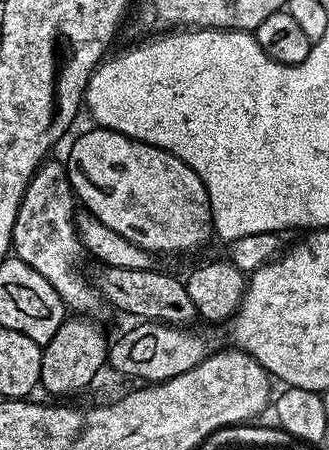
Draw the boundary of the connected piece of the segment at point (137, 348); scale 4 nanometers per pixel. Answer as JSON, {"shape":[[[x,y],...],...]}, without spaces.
{"shape":[[[140,321],[128,334],[110,343],[109,366],[119,374],[144,378],[142,381],[147,384],[181,376],[181,372],[189,372],[189,368],[201,364],[201,360],[209,353],[208,347],[199,346],[198,340],[191,338],[189,331],[181,326],[169,326],[166,322]]]}

